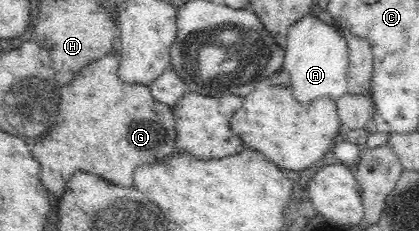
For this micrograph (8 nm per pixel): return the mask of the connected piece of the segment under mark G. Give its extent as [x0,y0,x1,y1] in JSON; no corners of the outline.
[32,50,176,196]

